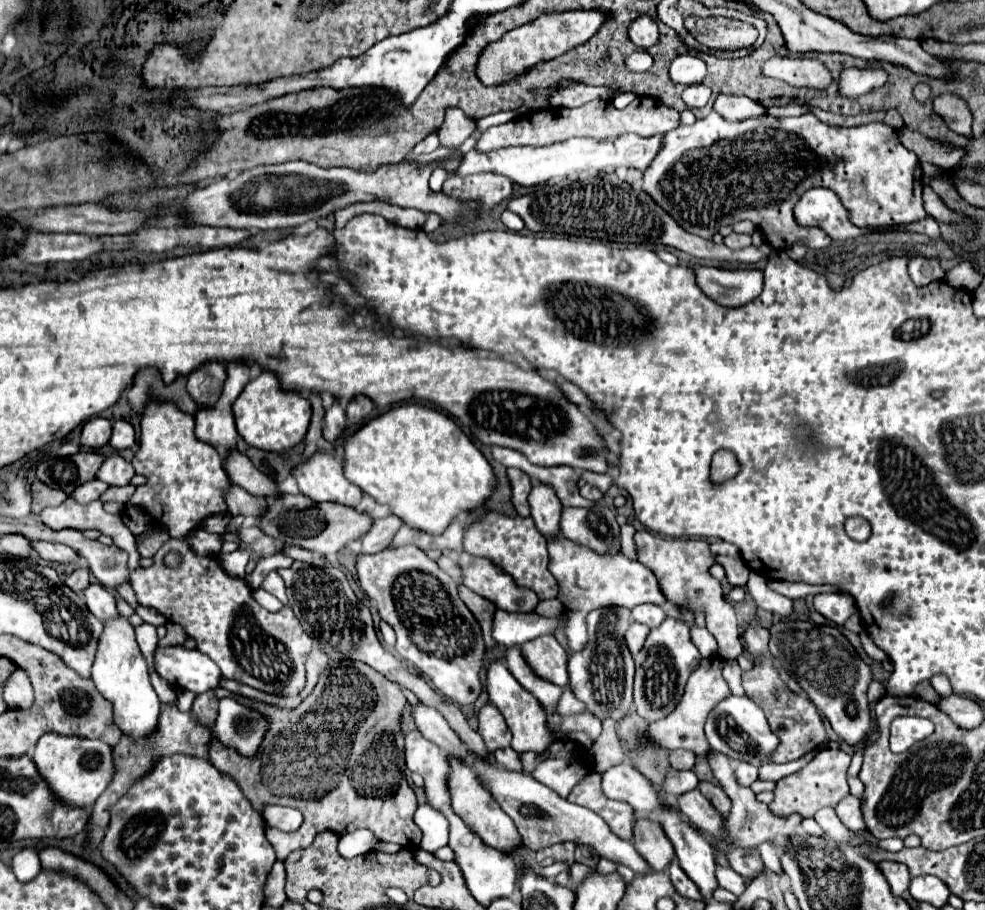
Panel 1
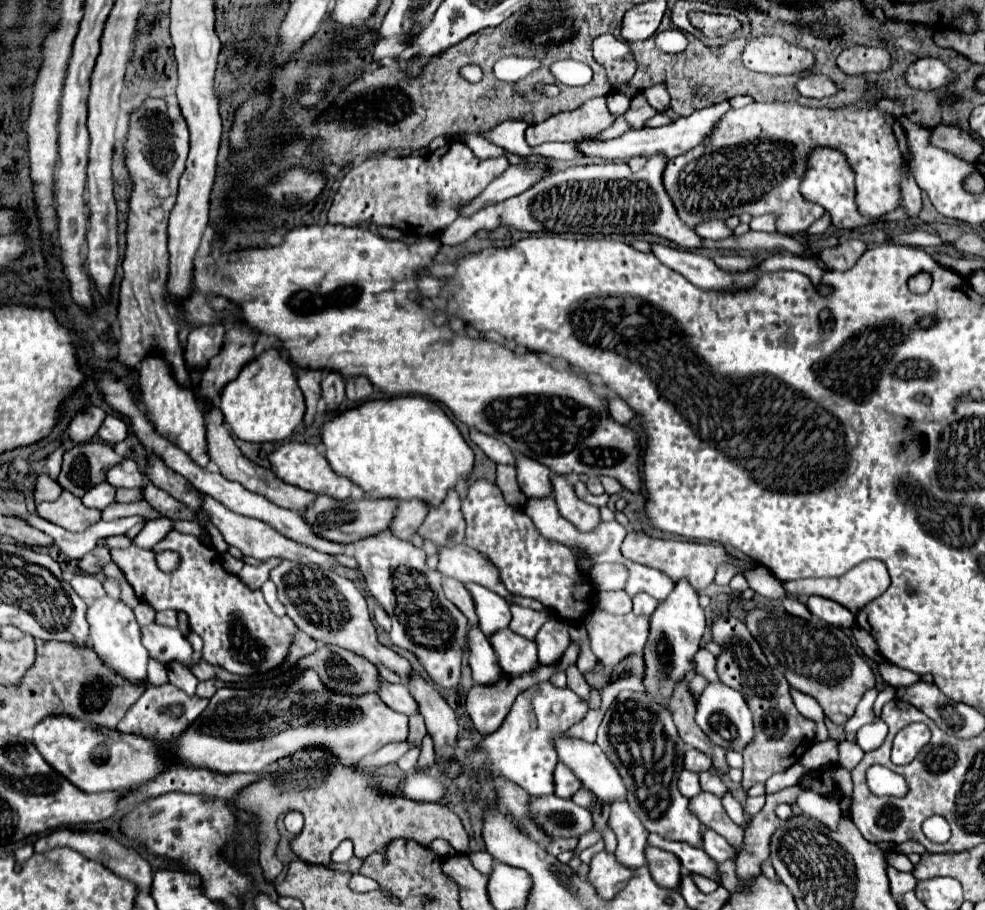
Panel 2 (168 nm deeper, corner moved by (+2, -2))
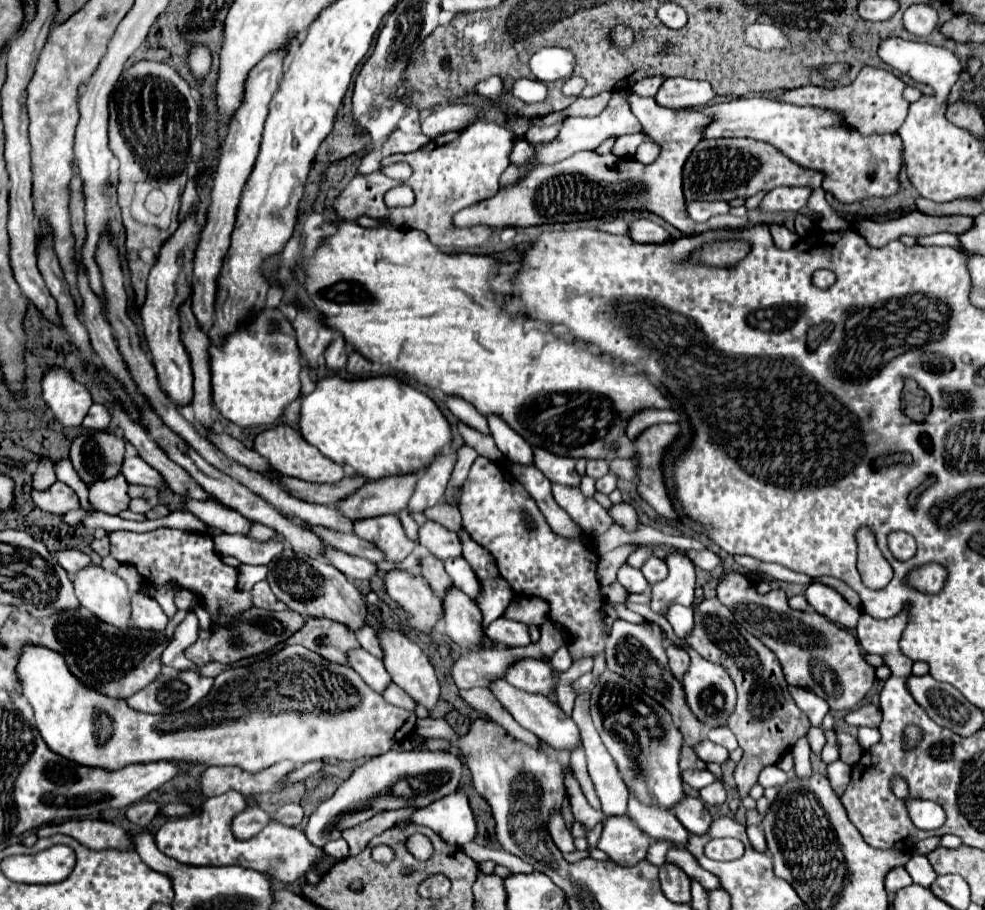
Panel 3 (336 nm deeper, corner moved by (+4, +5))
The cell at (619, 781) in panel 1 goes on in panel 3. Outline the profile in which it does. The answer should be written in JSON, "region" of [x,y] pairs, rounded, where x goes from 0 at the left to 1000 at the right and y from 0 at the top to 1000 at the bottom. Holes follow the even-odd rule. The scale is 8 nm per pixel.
{"region":[[[505,746],[496,753],[498,762],[503,764],[503,768],[521,786],[521,790],[533,799],[535,803],[543,805],[549,814],[557,816],[559,821],[563,823],[578,823],[582,825],[588,816],[590,816],[590,808],[588,808],[588,801],[586,797],[582,795],[580,788],[574,788],[572,781],[559,773],[555,766],[547,764],[547,762],[535,762],[535,759],[529,759],[529,757],[523,757],[521,753],[517,753],[513,746]]]}

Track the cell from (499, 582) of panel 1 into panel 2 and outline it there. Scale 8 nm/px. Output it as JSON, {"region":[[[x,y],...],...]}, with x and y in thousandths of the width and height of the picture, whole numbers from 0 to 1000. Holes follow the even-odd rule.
{"region":[[[466,598],[462,602],[448,602],[444,626],[450,633],[462,635],[470,642],[474,642],[474,640],[488,642],[488,644],[496,646],[498,651],[507,653],[509,657],[513,657],[517,664],[527,664],[533,668],[551,670],[551,664],[541,657],[531,657],[531,655],[519,653],[513,646],[513,642],[509,642],[509,635],[505,631],[505,622],[496,613],[488,611],[486,607],[480,607],[480,602],[476,602],[474,598]]]}

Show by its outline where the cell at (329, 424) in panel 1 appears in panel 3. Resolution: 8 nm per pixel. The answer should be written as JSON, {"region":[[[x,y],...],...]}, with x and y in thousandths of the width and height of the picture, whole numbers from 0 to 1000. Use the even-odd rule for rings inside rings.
{"region":[[[344,368],[344,370],[334,379],[334,384],[330,386],[332,403],[334,403],[334,405],[338,405],[338,408],[348,405],[348,403],[350,403],[350,399],[352,399],[352,390],[354,390],[354,386],[352,386],[352,377],[350,377],[350,375],[348,375],[348,370]]]}

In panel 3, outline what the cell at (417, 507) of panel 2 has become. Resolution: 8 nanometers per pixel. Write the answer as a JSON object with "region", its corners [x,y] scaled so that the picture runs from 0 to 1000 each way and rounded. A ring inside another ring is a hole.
{"region":[[[446,498],[442,507],[438,507],[438,513],[429,515],[421,535],[421,542],[413,555],[415,562],[431,562],[434,557],[440,557],[450,548],[450,542],[454,537],[454,529],[458,526],[458,515],[462,511],[460,498]]]}

